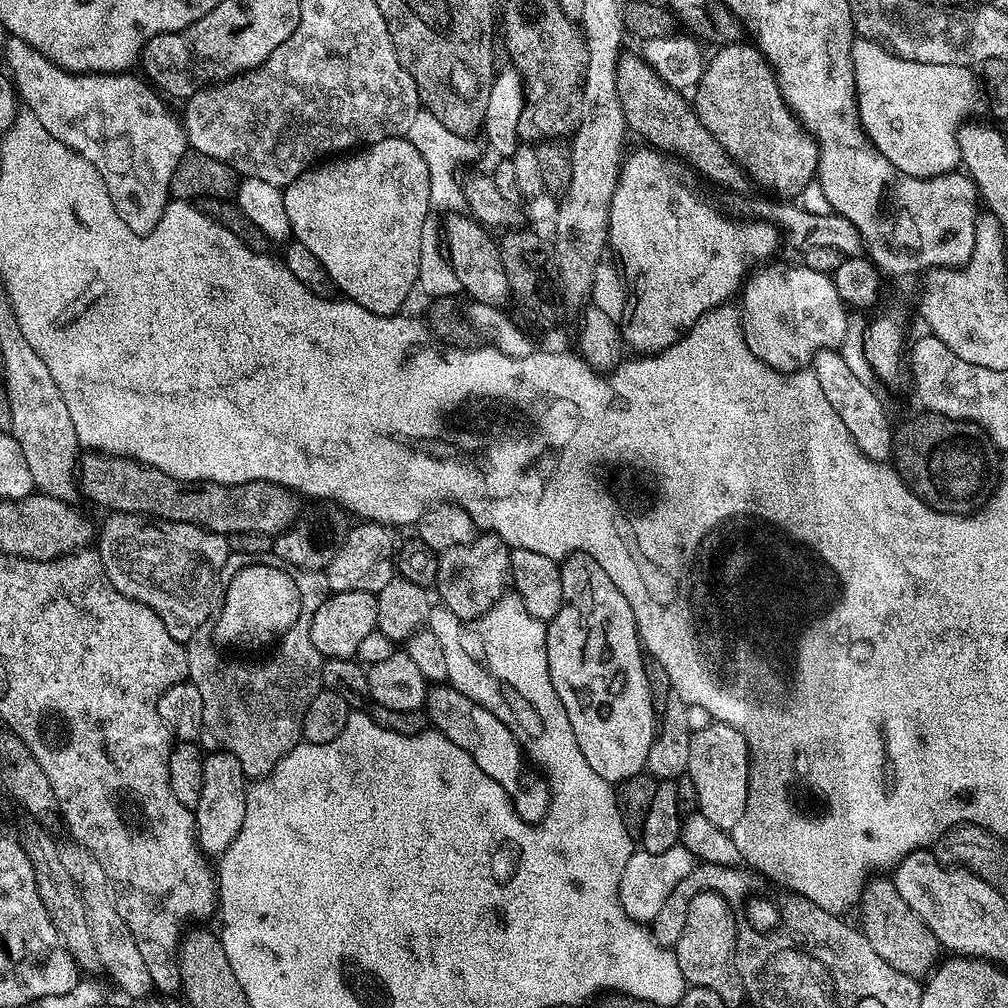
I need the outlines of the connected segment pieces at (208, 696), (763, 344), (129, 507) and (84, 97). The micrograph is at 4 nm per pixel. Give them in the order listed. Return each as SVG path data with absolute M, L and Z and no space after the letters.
M294 568L291 569L292 577L294 578L294 586L298 586L298 594L300 595L300 613L298 614L298 622L294 622L294 626L290 626L290 630L286 630L286 634L282 637L279 637L278 645L280 644L280 649L277 650L276 656L272 656L269 658L269 660L264 660L261 662L261 664L243 664L240 660L227 660L226 657L223 656L221 649L217 647L217 645L214 643L213 637L210 635L209 629L207 627L202 627L197 632L190 637L188 640L188 643L186 645L186 651L188 653L188 675L187 679L192 683L194 686L198 686L198 694L202 694L202 706L204 707L204 732L207 733L207 735L212 735L214 739L217 740L219 747L223 749L223 751L229 752L230 754L234 754L234 758L238 758L238 762L242 762L242 766L244 767L244 774L245 777L248 778L259 778L262 776L268 775L269 772L271 772L272 768L280 759L282 759L283 756L286 754L290 754L290 750L293 748L295 744L301 743L302 740L302 733L304 731L304 715L306 714L306 706L310 706L310 702L314 698L314 694L318 694L322 690L322 685L320 683L320 665L322 663L322 657L320 655L319 650L314 646L314 642L310 638L310 622L314 622L314 614L318 614L318 606L322 606L322 602L326 602L330 595L330 589L328 587L328 574L327 571L319 572L318 570L302 570L301 568Z
M772 264L753 276L751 273L745 279L742 285L743 296L744 336L747 337L752 352L776 372L791 374L807 369L818 351L823 348L839 349L846 336L850 323L849 309L838 294L835 279L826 274L818 274L818 270L810 270L803 266L795 268L792 264Z
M89 451L78 472L78 484L100 508L127 512L157 519L199 524L219 536L238 531L252 531L275 538L297 523L301 497L291 488L265 480L248 480L244 484L218 482L181 482L149 464L139 464L127 456L110 456Z
M14 35L7 37L8 41L4 44L4 60L8 63L7 71L10 73L12 82L16 85L19 97L24 100L29 111L32 111L42 122L42 126L46 126L46 130L54 138L58 138L58 142L62 142L66 146L70 146L82 158L86 158L86 162L90 162L98 170L98 174L102 174L102 182L106 182L106 190L110 190L110 198L114 202L116 212L124 221L126 226L130 226L134 232L147 234L153 232L160 226L160 220L164 216L170 203L170 193L172 191L172 179L174 178L174 166L178 166L178 162L184 157L186 149L189 147L188 137L184 135L184 125L179 119L176 120L168 113L168 108L159 100L157 89L151 83L145 82L139 75L133 74L81 74L79 72L66 72L54 62L50 62L41 52L34 50L26 42L22 42L22 38Z

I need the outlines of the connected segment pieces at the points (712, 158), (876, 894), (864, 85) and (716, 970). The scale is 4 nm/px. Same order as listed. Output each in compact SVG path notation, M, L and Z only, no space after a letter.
M621 51L616 63L615 86L622 106L624 125L644 138L653 149L664 154L668 152L681 156L696 171L704 177L726 187L734 194L747 193L750 181L741 166L732 160L725 152L725 148L702 125L696 112L686 102L687 97L676 89L662 82L660 75L644 60L637 51Z
M869 879L864 885L864 893L860 896L860 931L863 932L866 942L870 942L870 946L874 946L874 951L884 961L890 962L894 970L902 970L902 974L910 974L917 978L927 977L937 967L942 956L938 938L926 922L902 900L891 879L876 879Z
M859 38L852 41L852 61L854 62L854 82L856 83L856 101L860 107L860 126L868 137L871 138L873 146L892 163L900 172L905 172L908 176L918 176L921 178L931 178L933 176L943 176L944 173L953 171L961 163L959 152L959 142L957 140L957 132L961 125L969 119L968 111L976 104L976 84L978 88L978 80L972 77L973 69L971 67L963 68L962 66L954 66L953 64L923 64L922 62L914 62L907 60L901 56L896 56L893 52L889 52L881 44L875 44L869 40Z
M711 890L697 891L690 898L688 909L682 914L682 923L674 951L678 958L678 966L682 970L685 981L689 985L710 988L724 1000L725 1005L732 1006L745 999L744 983L736 969L736 961L730 955L730 936L724 931L735 929L738 917L735 916L733 905L729 904L719 892Z

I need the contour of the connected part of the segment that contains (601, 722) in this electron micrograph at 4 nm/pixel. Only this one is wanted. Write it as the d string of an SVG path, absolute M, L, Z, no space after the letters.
M577 550L567 557L560 564L560 581L562 582L560 609L558 614L547 621L546 624L548 629L546 634L546 658L550 666L550 678L554 682L554 690L558 690L558 698L562 698L562 706L566 706L566 720L570 722L572 727L572 736L578 738L578 747L586 757L586 762L590 762L590 770L595 770L601 778L606 778L609 784L618 786L626 778L637 776L639 772L645 771L650 746L652 745L652 737L658 727L657 713L652 713L652 688L648 685L647 674L644 673L646 656L642 651L640 635L636 633L636 623L630 610L630 604L626 602L626 598L622 598L618 586L614 586L614 582L610 582L610 578L606 578L606 570L602 570L602 566L598 566L598 562L594 562L594 558L590 558L590 554Z

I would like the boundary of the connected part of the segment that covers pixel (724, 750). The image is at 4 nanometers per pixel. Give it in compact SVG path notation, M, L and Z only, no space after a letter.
M708 722L705 728L691 733L690 758L686 780L692 783L696 791L695 807L706 819L714 822L714 826L731 830L738 826L742 814L746 810L748 797L748 765L750 753L748 744L732 726Z

